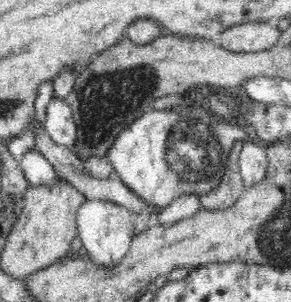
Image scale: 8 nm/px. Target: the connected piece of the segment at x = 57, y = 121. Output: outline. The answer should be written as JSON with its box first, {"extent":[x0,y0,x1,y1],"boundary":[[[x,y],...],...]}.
{"extent":[46,97,77,149],"boundary":[[[52,97],[47,108],[46,133],[54,143],[73,149],[77,138],[77,126],[73,121],[71,107],[64,100]]]}

